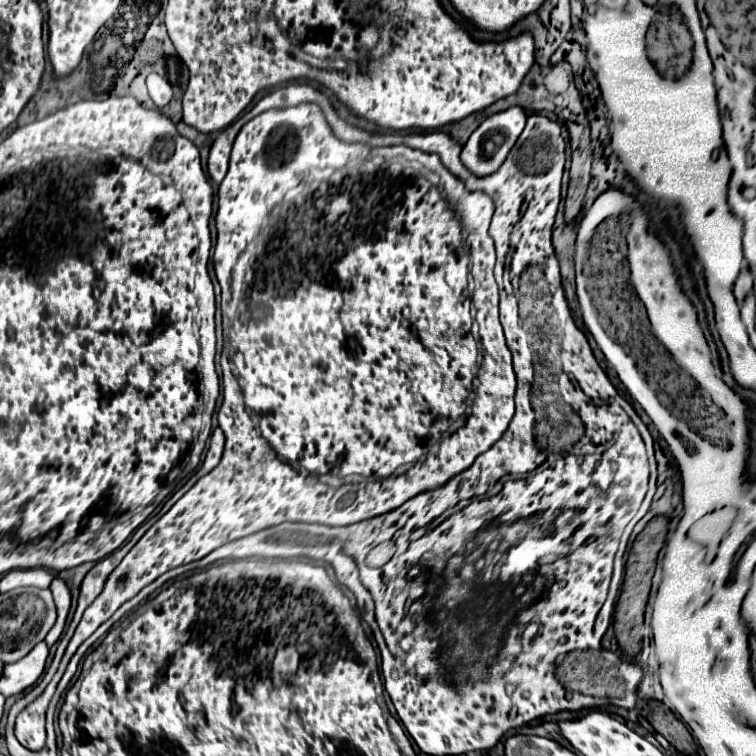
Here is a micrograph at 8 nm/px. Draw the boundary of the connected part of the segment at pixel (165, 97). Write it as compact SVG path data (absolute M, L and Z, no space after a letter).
M158 74L147 76L146 85L148 94L152 98L152 102L156 104L156 108L164 108L172 100L172 88L170 88L168 80L160 78Z

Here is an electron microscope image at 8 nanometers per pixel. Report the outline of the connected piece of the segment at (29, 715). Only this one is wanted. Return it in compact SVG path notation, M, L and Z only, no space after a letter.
M60 674L48 684L46 692L42 692L16 718L16 738L22 746L30 750L40 750L42 746L46 746L46 708L54 696L58 680L60 680Z

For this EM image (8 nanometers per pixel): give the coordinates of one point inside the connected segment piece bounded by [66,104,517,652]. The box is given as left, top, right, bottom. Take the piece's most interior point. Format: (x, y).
(349, 326)

